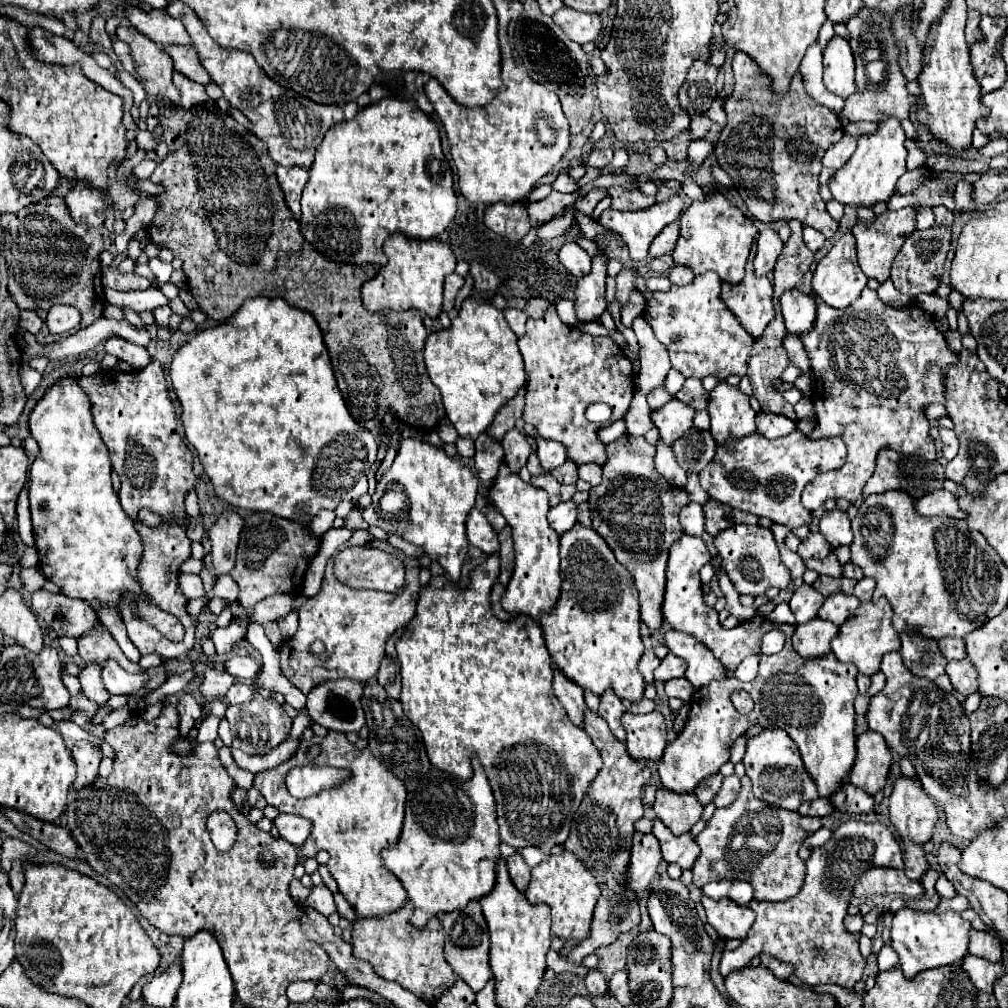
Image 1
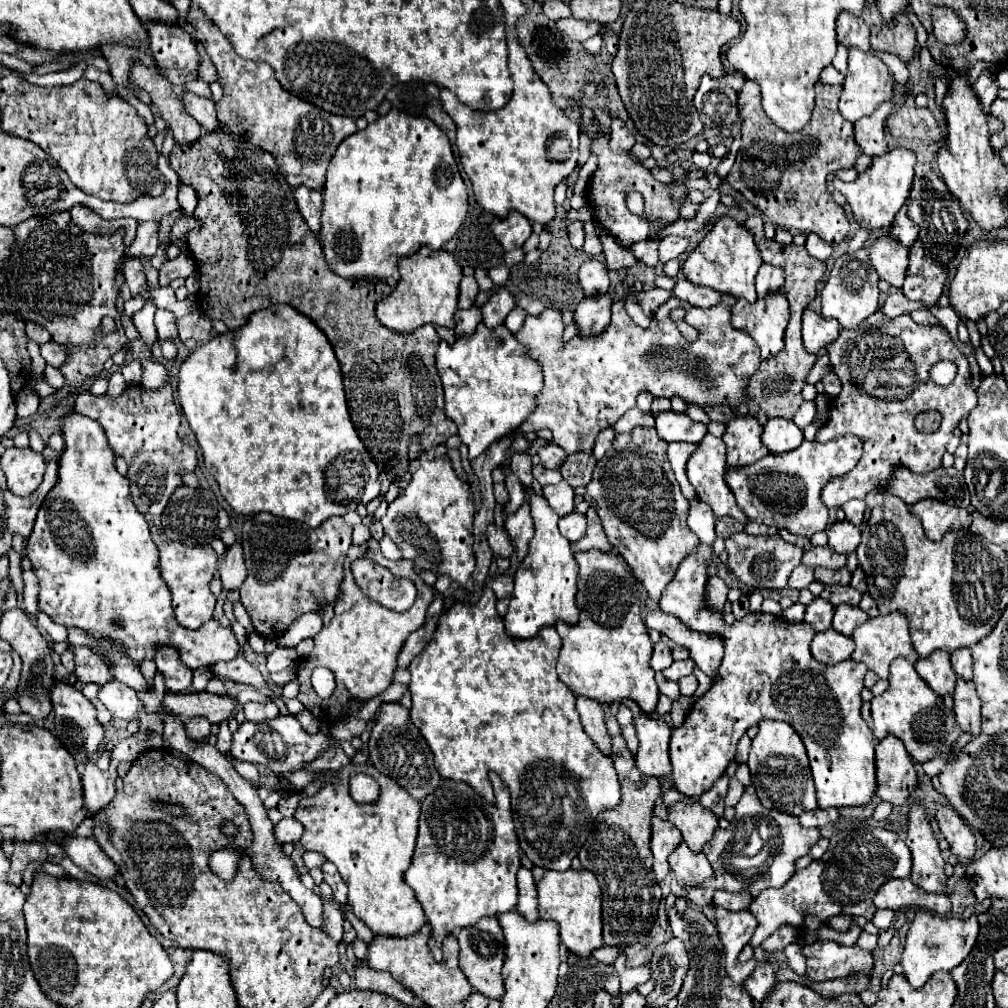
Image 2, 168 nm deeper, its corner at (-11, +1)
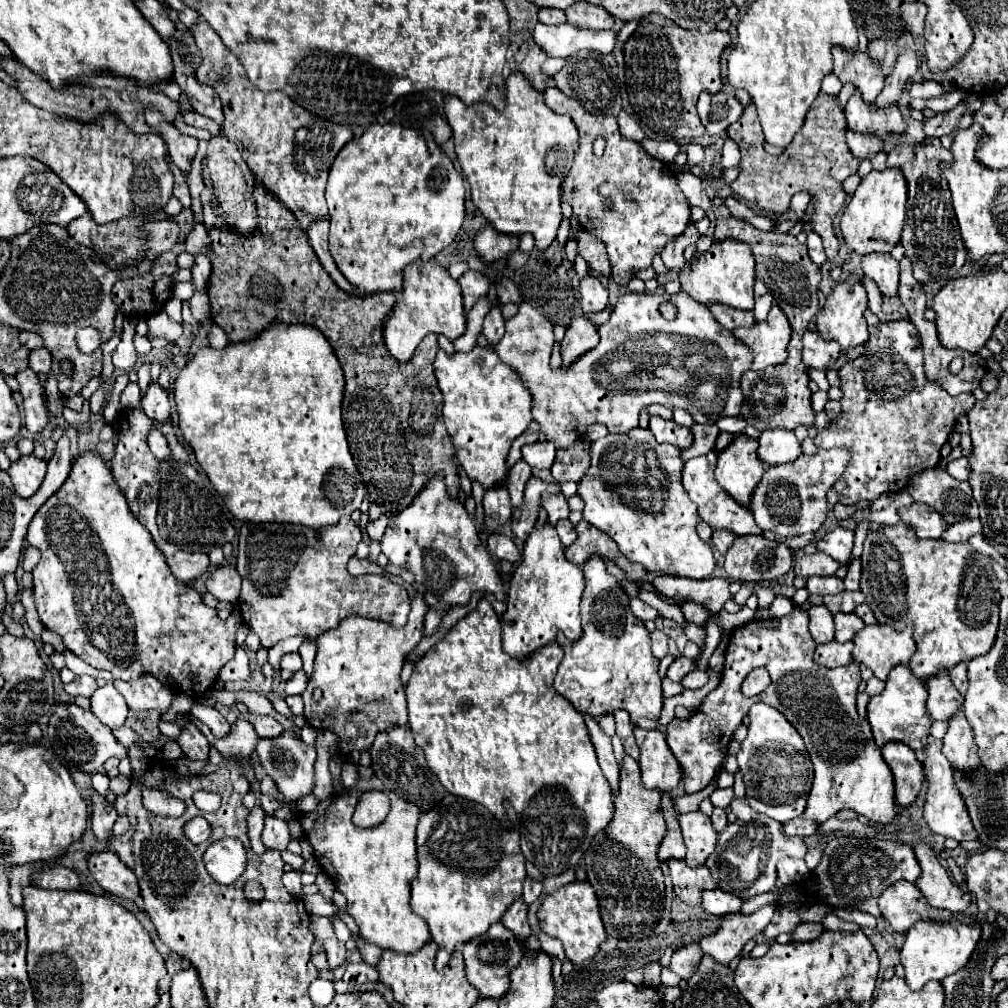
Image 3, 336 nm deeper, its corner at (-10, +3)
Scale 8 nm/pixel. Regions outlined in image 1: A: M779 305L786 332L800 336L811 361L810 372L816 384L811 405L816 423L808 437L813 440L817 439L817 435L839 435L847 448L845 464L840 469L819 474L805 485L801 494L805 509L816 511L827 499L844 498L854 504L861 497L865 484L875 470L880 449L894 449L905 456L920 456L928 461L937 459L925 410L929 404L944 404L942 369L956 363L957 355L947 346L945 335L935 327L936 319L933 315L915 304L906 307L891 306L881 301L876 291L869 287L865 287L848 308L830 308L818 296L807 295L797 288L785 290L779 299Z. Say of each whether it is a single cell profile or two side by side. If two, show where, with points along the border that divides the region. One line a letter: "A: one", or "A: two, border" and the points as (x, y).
A: two, border (814, 295), (815, 321), (812, 328), (800, 336)

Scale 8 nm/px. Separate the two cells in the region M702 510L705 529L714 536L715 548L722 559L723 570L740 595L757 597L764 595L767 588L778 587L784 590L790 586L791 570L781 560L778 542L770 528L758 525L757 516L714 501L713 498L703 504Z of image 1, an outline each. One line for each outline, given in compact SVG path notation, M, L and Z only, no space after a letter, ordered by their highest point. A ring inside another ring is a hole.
M713 498L703 504L702 510L706 522L705 529L712 536L740 523L758 524L757 516L724 505L720 501L714 501Z
M740 523L717 533L714 544L722 559L723 570L740 595L757 597L764 595L767 588L778 587L784 590L792 583L791 570L781 560L778 542L770 528Z

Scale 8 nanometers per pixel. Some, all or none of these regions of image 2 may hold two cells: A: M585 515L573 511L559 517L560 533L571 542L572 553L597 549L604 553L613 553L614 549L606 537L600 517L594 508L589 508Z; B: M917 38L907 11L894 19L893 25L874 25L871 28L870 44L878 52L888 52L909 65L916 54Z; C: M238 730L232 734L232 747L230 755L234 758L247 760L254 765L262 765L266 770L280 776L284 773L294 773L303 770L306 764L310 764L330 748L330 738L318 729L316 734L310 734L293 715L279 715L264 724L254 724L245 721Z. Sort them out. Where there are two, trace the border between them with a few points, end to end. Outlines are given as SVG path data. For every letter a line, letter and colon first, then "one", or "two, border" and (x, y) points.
A: two, border (585, 515), (585, 531), (578, 539), (571, 543)
B: one
C: one

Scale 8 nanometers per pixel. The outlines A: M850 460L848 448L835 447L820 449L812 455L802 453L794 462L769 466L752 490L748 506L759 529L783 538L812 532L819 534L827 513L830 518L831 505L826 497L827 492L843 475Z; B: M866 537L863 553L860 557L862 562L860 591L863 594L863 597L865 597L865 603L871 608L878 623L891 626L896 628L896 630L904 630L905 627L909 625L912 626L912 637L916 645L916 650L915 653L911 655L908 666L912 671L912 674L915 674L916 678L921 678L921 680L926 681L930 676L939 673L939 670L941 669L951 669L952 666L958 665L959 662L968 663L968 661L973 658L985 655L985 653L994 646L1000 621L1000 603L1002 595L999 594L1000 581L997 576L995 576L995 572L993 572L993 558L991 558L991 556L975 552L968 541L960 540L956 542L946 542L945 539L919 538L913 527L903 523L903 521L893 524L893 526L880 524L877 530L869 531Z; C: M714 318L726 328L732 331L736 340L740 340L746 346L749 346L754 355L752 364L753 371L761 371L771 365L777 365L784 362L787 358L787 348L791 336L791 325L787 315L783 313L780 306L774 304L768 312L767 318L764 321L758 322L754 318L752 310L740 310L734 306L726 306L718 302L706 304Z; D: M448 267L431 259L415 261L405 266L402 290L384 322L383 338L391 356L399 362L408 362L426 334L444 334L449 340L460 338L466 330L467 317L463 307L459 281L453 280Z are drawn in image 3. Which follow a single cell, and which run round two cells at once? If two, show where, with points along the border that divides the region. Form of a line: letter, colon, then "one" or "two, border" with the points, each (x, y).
A: one
B: one
C: two, border (756, 321), (748, 326), (738, 326), (732, 331)
D: one

